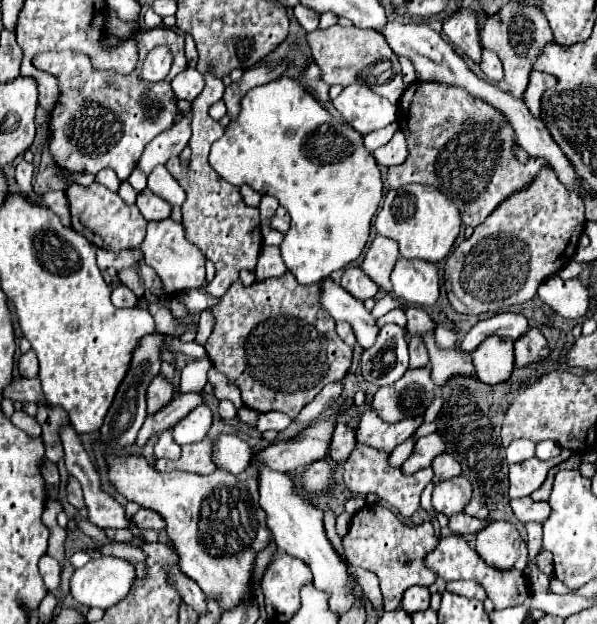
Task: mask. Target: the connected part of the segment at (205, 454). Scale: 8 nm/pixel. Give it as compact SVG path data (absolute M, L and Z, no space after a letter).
M206 438L196 444L182 446L182 456L178 460L156 460L156 470L160 472L192 472L192 474L212 474L216 464L212 460L212 440Z

